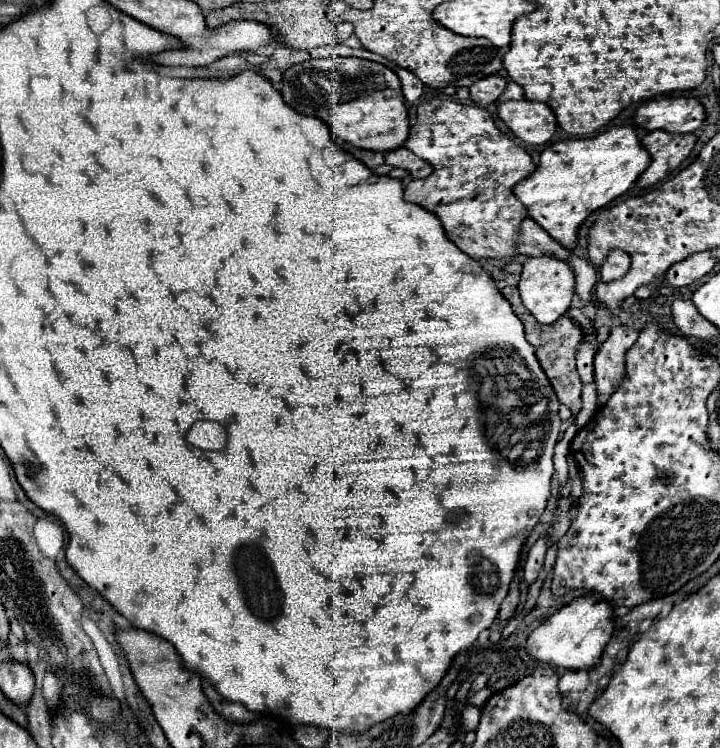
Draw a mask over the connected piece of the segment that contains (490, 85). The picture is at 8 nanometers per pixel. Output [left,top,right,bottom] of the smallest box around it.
[470,73,506,107]

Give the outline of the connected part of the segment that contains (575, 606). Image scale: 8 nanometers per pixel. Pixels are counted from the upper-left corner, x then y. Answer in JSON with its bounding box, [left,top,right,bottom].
[524,595,612,669]

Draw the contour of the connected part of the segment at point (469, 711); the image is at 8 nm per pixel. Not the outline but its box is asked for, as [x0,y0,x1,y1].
[462,705,480,732]

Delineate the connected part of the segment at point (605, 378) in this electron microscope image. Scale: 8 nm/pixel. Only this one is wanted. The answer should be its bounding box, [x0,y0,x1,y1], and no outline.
[594,325,638,407]

